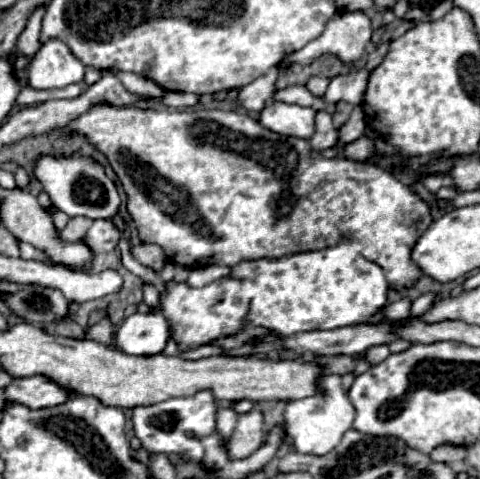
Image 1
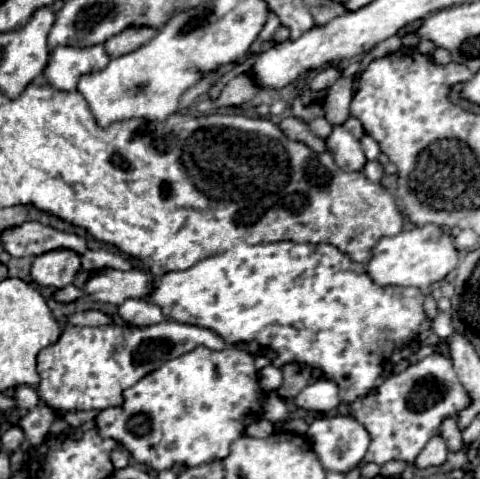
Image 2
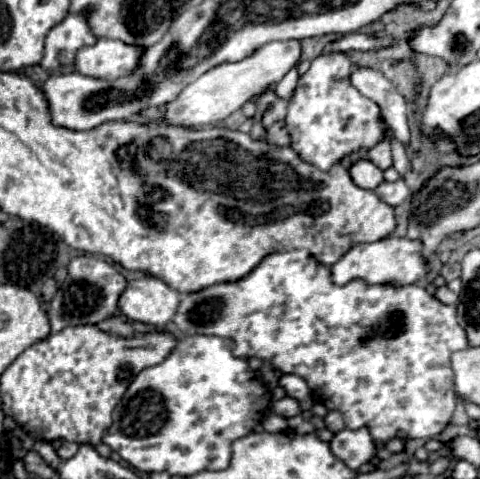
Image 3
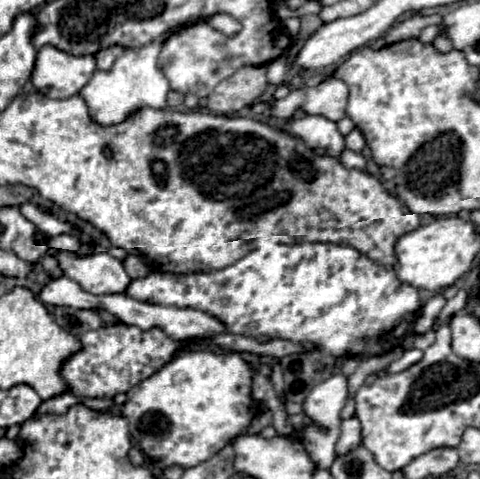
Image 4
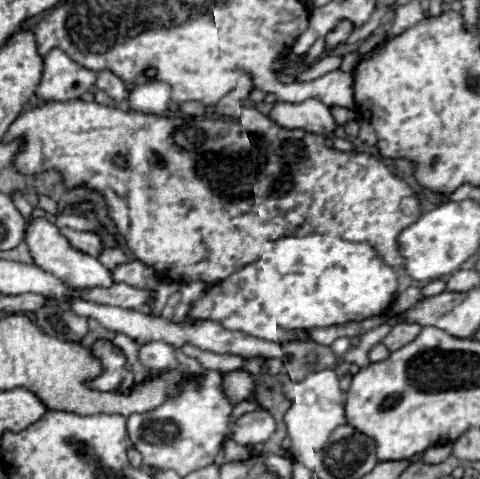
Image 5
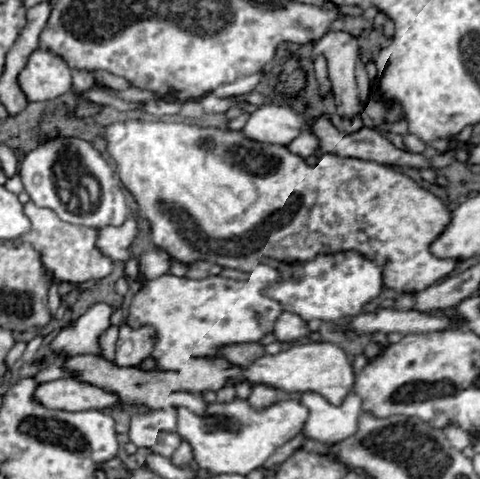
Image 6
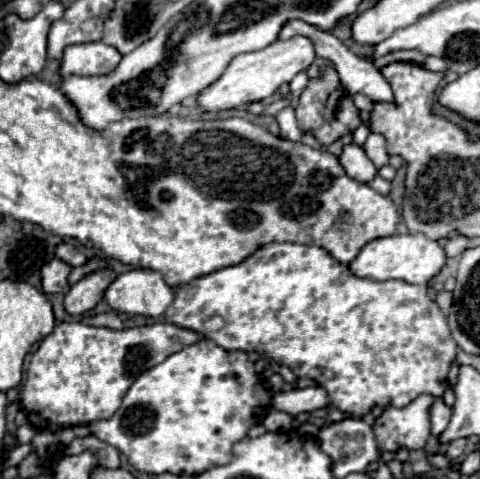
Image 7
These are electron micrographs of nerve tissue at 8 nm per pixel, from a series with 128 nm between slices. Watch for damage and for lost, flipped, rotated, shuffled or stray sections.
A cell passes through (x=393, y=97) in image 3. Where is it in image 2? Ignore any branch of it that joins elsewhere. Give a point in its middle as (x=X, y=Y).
(x=288, y=5)

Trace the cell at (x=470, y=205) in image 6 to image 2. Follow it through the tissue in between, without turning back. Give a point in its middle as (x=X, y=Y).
(x=423, y=257)

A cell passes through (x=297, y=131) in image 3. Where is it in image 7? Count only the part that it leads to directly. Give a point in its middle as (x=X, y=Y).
(x=325, y=110)

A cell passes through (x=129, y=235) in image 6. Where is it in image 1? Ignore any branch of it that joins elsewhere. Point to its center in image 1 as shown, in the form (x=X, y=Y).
(x=104, y=236)

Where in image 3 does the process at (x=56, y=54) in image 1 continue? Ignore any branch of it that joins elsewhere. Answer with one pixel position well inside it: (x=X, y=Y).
(x=108, y=59)

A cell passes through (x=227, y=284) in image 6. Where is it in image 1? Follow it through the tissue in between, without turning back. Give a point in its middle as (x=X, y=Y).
(x=196, y=317)

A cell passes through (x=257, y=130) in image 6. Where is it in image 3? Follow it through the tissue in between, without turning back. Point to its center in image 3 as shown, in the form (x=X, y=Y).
(x=364, y=173)

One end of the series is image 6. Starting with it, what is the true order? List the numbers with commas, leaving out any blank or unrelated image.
6, 1, 5, 4, 2, 7, 3

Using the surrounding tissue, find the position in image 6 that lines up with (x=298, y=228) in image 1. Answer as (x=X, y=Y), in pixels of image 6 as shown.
(x=303, y=219)

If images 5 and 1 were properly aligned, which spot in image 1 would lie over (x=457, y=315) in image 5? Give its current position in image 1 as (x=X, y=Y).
(x=459, y=324)

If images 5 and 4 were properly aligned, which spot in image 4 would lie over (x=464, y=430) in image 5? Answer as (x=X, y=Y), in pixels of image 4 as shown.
(x=473, y=439)

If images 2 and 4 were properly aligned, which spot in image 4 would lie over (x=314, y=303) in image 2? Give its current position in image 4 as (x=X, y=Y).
(x=321, y=303)

